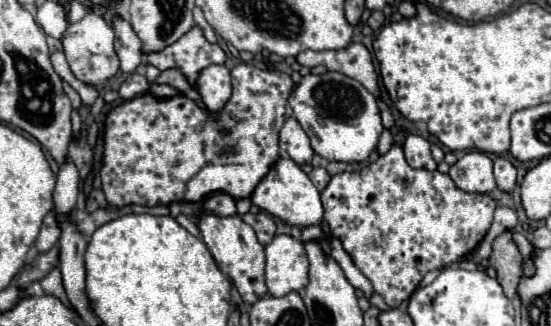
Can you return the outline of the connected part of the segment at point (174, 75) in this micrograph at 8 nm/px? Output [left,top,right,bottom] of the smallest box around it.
[155,68,205,108]

